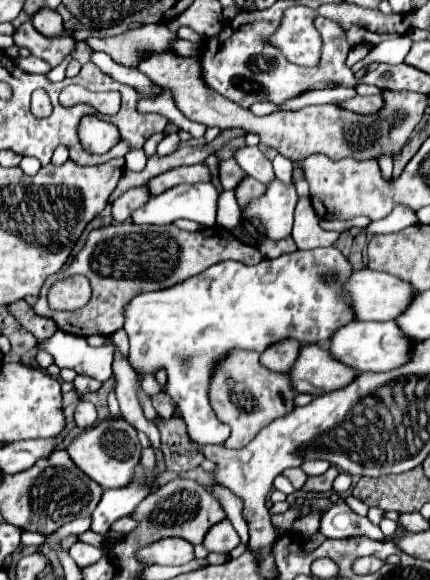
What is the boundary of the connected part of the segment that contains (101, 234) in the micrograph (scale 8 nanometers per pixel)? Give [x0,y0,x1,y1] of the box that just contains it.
[34,222,263,336]

